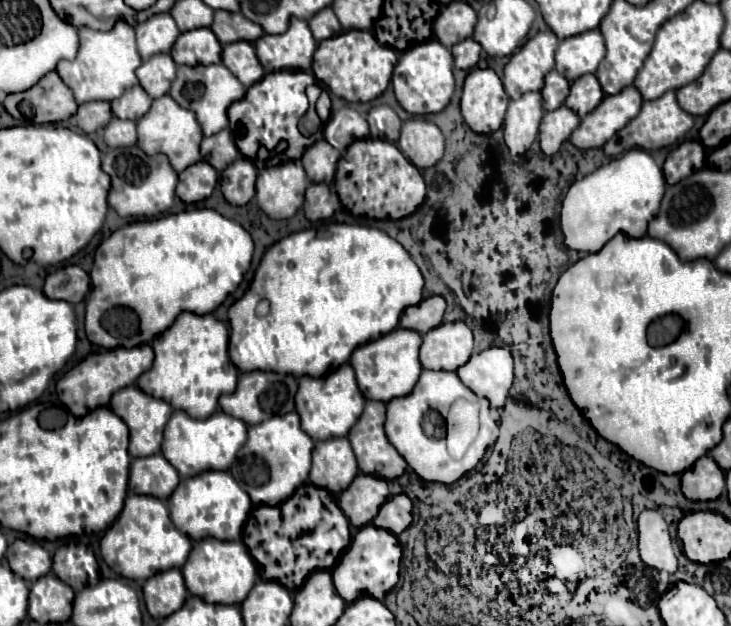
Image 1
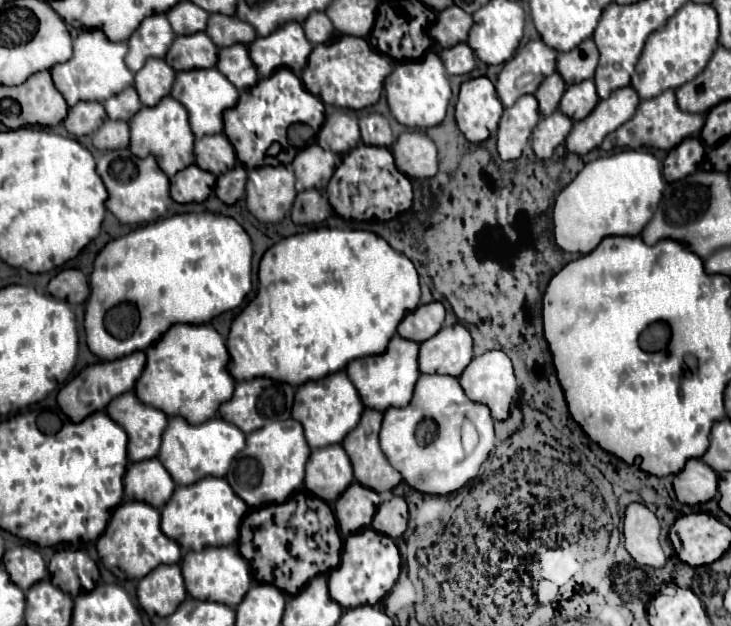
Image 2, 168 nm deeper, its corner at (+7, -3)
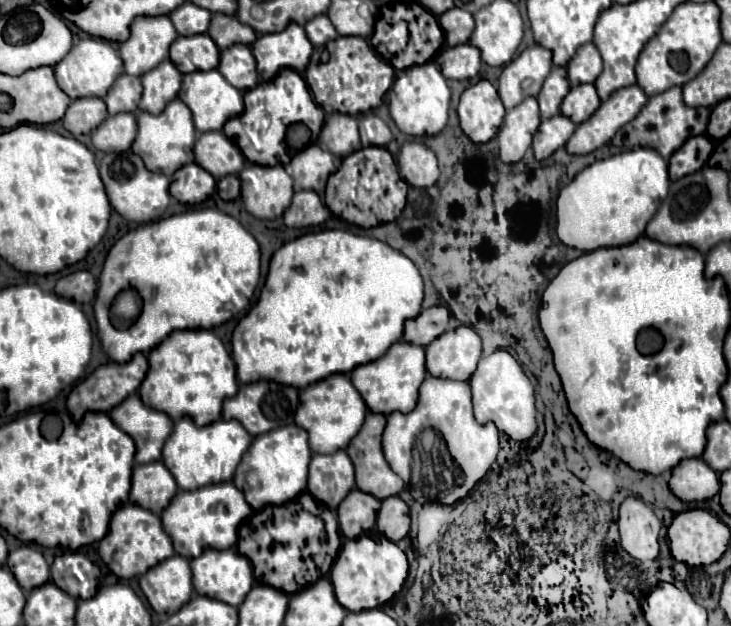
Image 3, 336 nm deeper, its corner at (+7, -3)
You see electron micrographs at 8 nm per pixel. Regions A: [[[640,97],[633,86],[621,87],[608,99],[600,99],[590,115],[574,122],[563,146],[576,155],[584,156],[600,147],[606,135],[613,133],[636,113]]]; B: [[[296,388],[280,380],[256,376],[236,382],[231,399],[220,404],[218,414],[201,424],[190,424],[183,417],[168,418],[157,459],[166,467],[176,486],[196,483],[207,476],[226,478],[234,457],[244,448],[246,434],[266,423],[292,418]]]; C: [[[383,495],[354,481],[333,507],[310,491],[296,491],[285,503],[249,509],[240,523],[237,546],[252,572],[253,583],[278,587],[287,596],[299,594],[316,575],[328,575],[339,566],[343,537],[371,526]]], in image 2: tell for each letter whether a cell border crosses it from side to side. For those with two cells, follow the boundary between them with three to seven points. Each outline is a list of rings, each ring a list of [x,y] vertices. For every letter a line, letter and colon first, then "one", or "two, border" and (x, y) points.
A: one
B: two, border (217, 415), (228, 422), (232, 422), (245, 434)
C: two, border (333, 507), (332, 511), (337, 523), (337, 529), (343, 536)

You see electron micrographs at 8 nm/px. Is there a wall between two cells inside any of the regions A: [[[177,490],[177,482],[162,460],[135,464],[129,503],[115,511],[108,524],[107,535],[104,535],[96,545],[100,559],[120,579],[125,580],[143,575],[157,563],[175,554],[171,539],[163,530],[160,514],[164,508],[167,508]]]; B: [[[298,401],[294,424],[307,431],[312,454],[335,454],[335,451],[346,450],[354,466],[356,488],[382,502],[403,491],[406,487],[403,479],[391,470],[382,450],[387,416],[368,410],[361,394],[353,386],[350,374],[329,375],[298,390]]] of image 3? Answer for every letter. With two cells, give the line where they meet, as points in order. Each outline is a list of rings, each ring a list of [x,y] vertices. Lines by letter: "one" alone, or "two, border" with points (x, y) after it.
A: two, border (129, 503), (151, 510), (159, 516)
B: two, border (368, 410), (358, 432), (348, 442), (346, 449)

